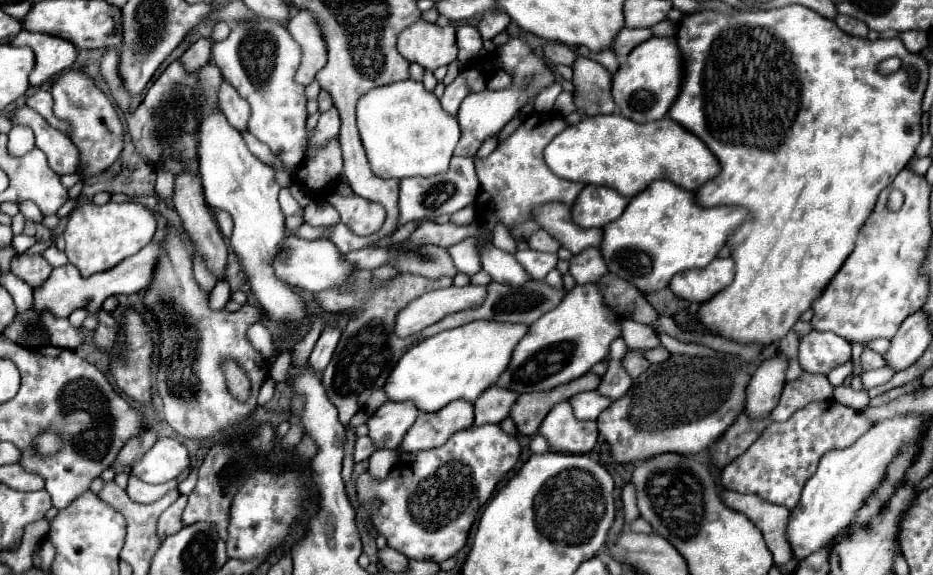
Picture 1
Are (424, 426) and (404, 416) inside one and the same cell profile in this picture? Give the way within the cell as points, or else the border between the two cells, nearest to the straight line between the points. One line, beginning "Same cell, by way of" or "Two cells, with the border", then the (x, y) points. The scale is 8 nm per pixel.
Two cells, with the border (397, 449), (409, 428), (415, 423), (420, 412)

